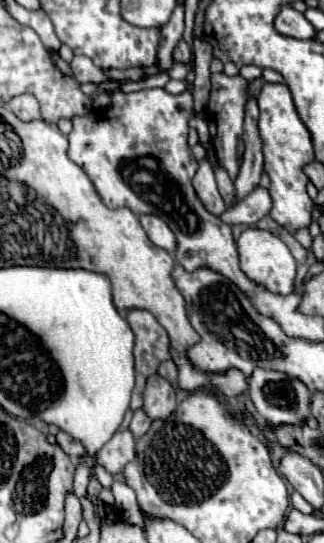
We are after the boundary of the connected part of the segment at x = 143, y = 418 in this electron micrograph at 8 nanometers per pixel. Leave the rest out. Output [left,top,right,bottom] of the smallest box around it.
[129,409,151,439]

